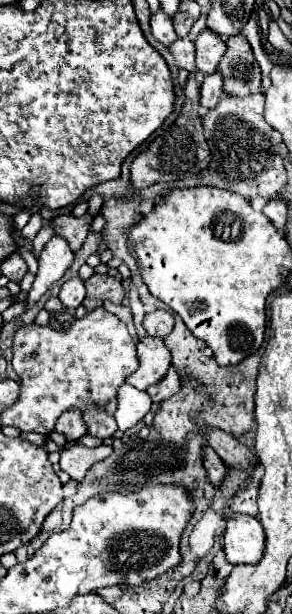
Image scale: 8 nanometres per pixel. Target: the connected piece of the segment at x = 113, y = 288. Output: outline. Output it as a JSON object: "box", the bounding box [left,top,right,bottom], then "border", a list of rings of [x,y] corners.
{"box":[82,273,126,313],"border":[[[94,273],[86,285],[86,299],[82,301],[82,307],[90,313],[98,307],[102,307],[104,301],[112,301],[116,305],[126,305],[126,291],[122,287],[122,277],[110,277],[110,275],[98,275]]]}

